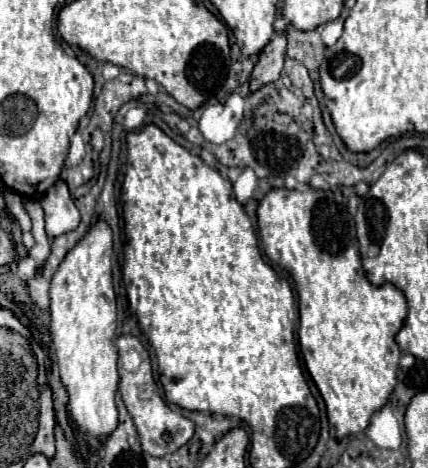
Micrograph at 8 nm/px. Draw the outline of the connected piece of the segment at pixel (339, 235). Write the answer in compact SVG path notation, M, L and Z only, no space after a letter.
M311 185L305 189L271 189L259 201L257 217L265 255L275 265L287 269L295 281L301 315L299 347L307 373L315 381L327 405L331 437L343 439L353 433L363 433L373 411L387 403L395 387L395 371L399 367L401 355L395 343L395 335L407 315L405 295L391 283L377 287L367 281L355 237L355 221L339 189L317 189Z

